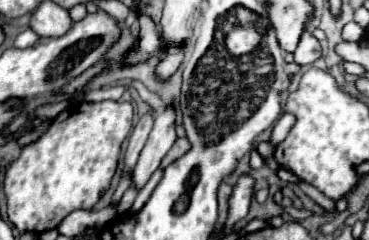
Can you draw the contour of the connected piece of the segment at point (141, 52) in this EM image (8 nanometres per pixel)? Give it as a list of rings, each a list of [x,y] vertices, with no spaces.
[[[140,16],[140,42],[138,42],[138,46],[140,48],[128,56],[128,60],[126,60],[128,64],[136,64],[154,52],[160,52],[160,48],[162,48],[160,32],[148,16]]]

